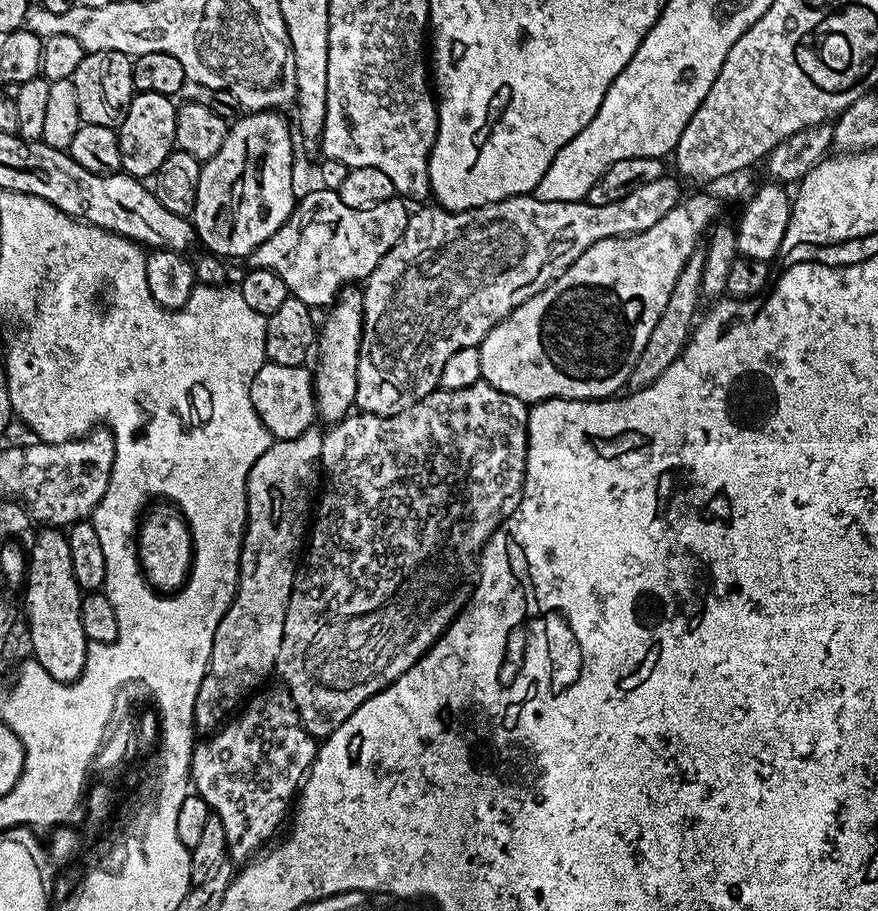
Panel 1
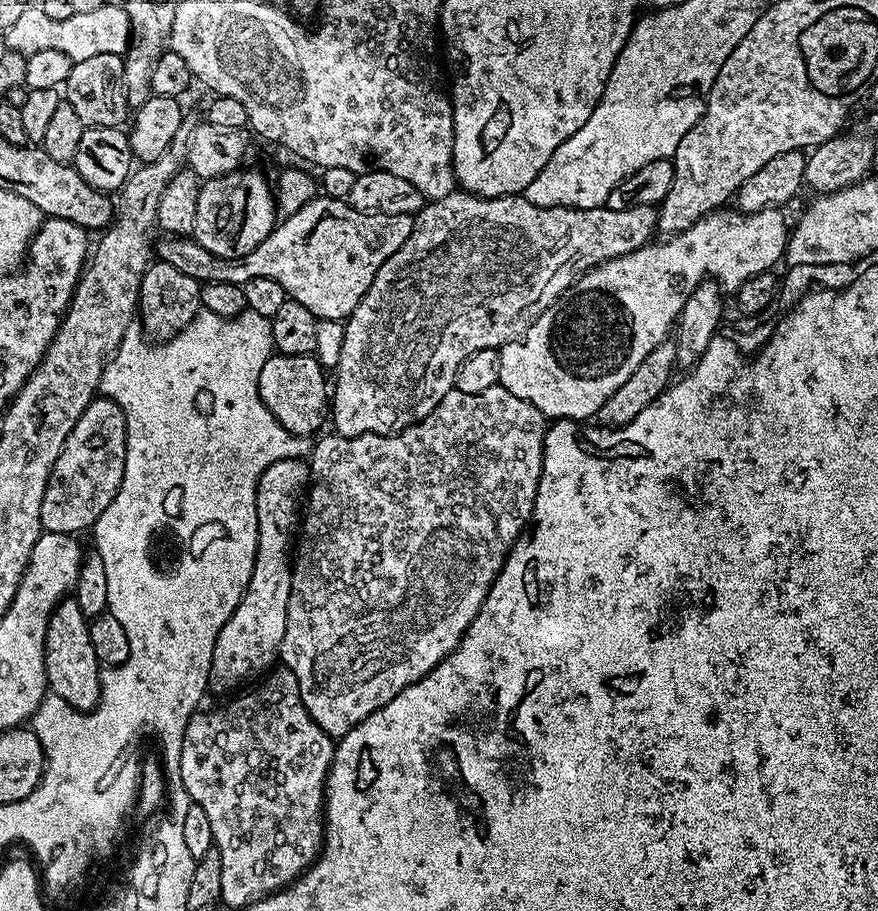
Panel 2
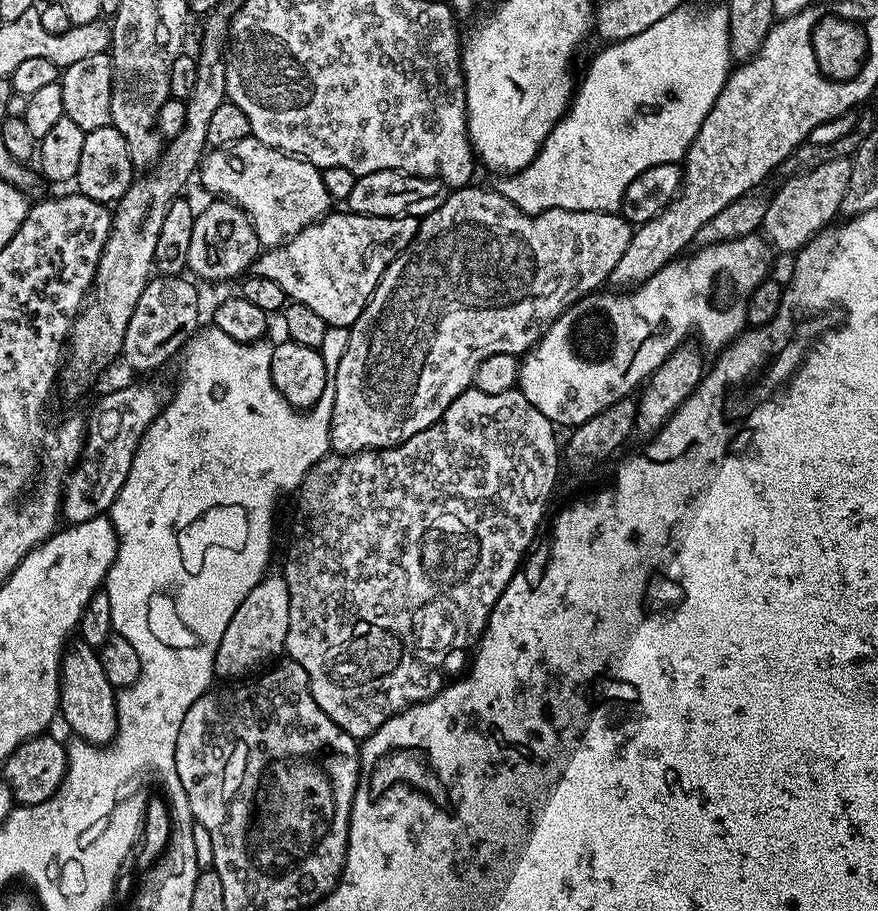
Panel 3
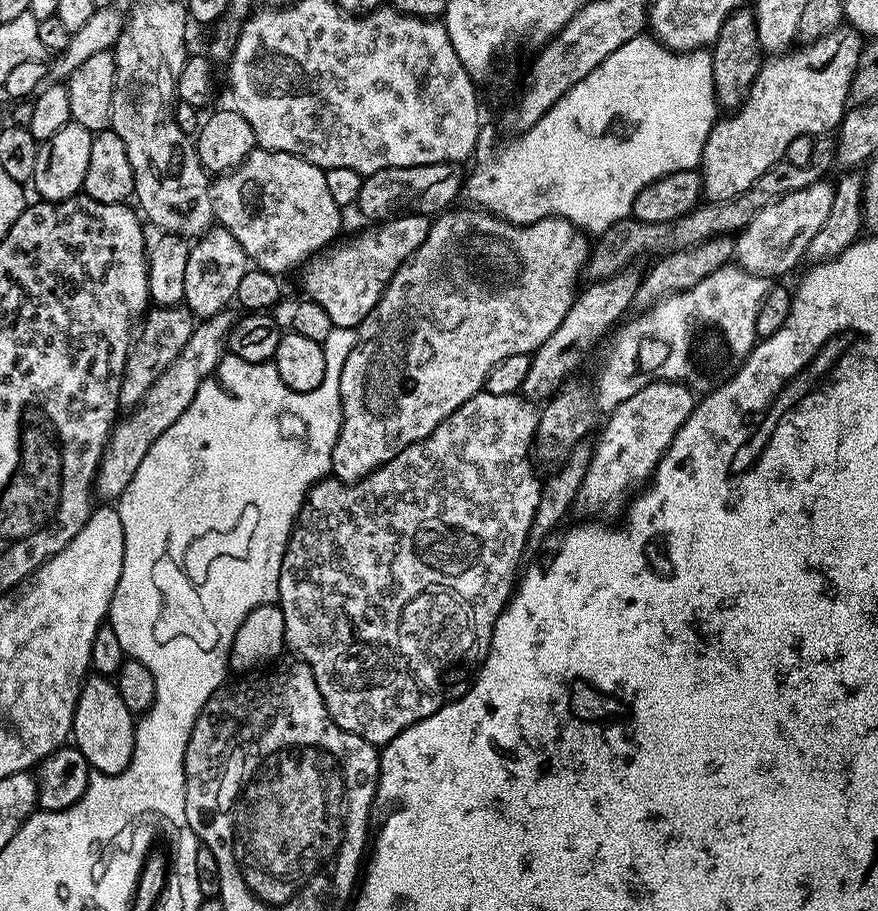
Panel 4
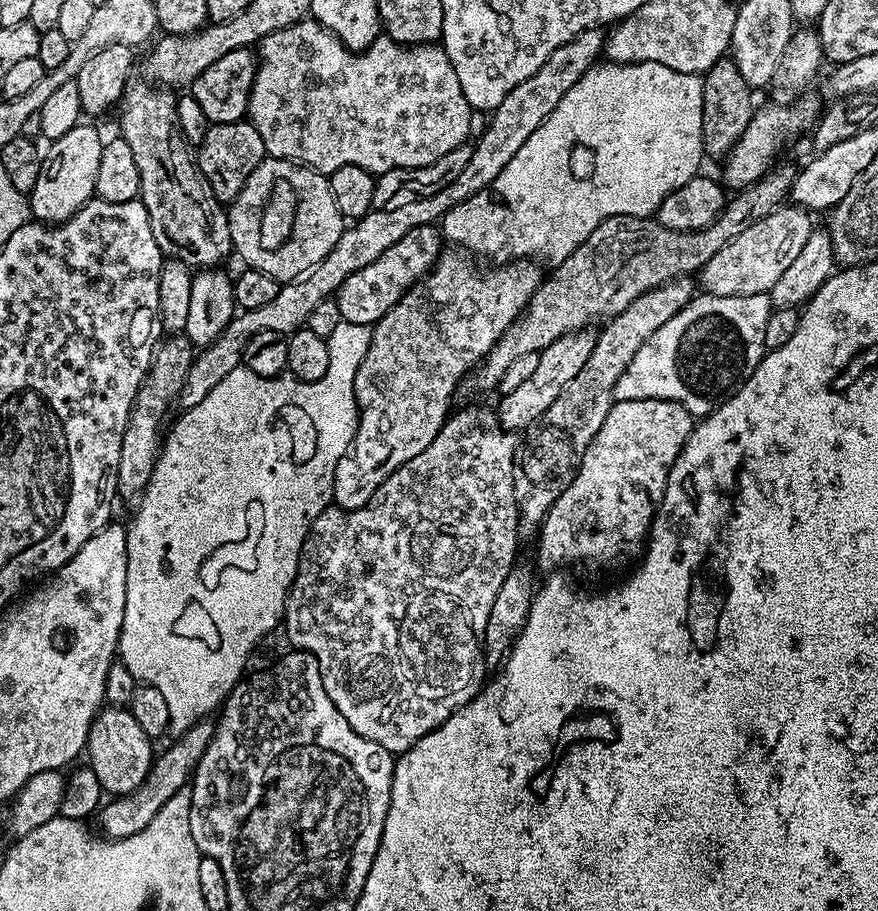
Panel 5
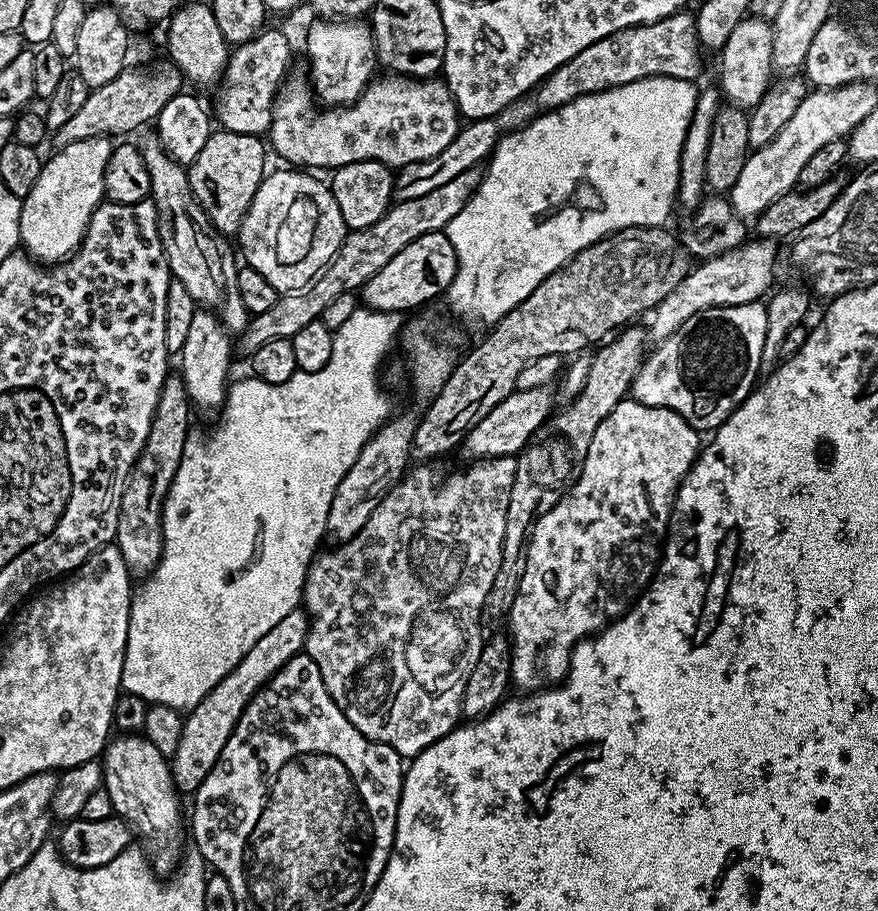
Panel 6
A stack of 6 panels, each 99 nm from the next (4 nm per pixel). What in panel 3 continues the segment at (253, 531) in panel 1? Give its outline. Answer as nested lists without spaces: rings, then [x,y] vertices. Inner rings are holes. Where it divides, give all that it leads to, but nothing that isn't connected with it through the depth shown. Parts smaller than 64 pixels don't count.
[[[283,575],[263,576],[258,586],[254,586],[254,590],[246,594],[242,606],[234,610],[234,618],[230,618],[230,626],[226,626],[226,634],[222,634],[222,642],[218,642],[218,654],[214,658],[215,675],[219,679],[220,676],[224,679],[221,681],[236,682],[241,678],[251,677],[261,666],[283,657],[286,630],[289,626],[290,594]]]

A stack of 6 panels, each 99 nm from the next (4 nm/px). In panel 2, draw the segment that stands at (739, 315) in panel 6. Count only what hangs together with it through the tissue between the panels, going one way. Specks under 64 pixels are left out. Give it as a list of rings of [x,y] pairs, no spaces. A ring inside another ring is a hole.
[[[779,207],[763,208],[757,212],[742,212],[739,210],[717,210],[709,212],[703,216],[698,222],[694,222],[694,226],[690,226],[686,230],[676,233],[675,236],[669,236],[661,239],[661,244],[657,242],[649,242],[643,248],[634,250],[625,256],[619,256],[613,260],[603,260],[601,264],[595,264],[588,272],[582,273],[576,281],[571,284],[555,302],[544,311],[530,327],[528,327],[523,336],[518,340],[512,340],[509,344],[504,344],[498,350],[500,353],[500,361],[498,362],[498,374],[500,375],[499,387],[510,390],[510,394],[514,394],[514,398],[522,398],[526,402],[530,402],[535,408],[541,412],[546,418],[552,420],[578,420],[587,421],[589,418],[595,417],[596,411],[603,406],[606,398],[610,398],[610,394],[614,394],[614,390],[618,390],[618,386],[622,386],[622,382],[626,382],[626,378],[630,378],[630,374],[634,374],[638,362],[642,362],[642,358],[646,358],[646,354],[650,354],[650,350],[654,350],[654,346],[658,346],[663,340],[669,339],[670,333],[673,331],[676,320],[680,316],[682,306],[686,302],[686,298],[690,298],[690,294],[694,290],[694,286],[698,286],[706,278],[711,278],[720,285],[725,293],[735,293],[737,288],[742,286],[742,282],[746,282],[746,278],[754,278],[754,274],[762,274],[763,272],[771,272],[777,266],[779,260],[785,259],[788,251],[788,238],[790,235],[790,224],[784,221],[784,216]]]

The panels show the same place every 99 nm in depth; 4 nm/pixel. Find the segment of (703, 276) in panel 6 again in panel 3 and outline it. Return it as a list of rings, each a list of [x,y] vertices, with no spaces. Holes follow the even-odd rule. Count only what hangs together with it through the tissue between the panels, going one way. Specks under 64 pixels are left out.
[[[834,158],[833,161],[816,162],[809,172],[790,177],[768,200],[768,209],[762,225],[762,232],[767,243],[773,249],[781,248],[784,252],[795,254],[805,244],[809,244],[819,232],[829,227],[837,219],[835,216],[838,216],[840,212],[842,194],[846,194],[850,186],[851,169],[851,159]]]

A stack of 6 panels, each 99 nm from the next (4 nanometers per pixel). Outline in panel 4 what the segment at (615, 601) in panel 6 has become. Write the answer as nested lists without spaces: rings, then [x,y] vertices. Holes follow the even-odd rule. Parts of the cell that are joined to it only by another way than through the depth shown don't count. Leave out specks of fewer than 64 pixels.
[[[655,380],[642,386],[638,394],[607,413],[608,421],[599,429],[600,437],[594,440],[592,461],[588,463],[586,478],[576,495],[575,515],[608,522],[611,516],[619,517],[625,511],[626,501],[641,486],[651,481],[658,462],[666,454],[670,442],[682,430],[698,403],[692,389],[676,380]]]

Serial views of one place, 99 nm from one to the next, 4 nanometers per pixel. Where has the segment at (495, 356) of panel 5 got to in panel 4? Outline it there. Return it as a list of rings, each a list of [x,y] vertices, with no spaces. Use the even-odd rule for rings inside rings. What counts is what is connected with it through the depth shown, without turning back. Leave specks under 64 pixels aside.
[[[826,134],[819,137],[813,144],[812,164],[798,164],[783,160],[776,163],[766,172],[754,186],[746,189],[741,196],[735,196],[729,200],[713,200],[701,203],[699,206],[686,213],[682,218],[670,222],[642,222],[641,220],[619,220],[614,222],[605,232],[599,233],[600,240],[591,245],[588,263],[586,265],[587,275],[592,275],[593,281],[605,280],[619,272],[631,269],[635,260],[643,256],[659,258],[668,255],[669,252],[677,252],[683,248],[693,248],[704,240],[713,240],[715,236],[732,236],[739,233],[740,229],[746,227],[761,212],[765,204],[772,204],[776,199],[786,193],[797,192],[806,189],[816,180],[823,179],[826,170],[836,161],[836,139],[833,135]]]

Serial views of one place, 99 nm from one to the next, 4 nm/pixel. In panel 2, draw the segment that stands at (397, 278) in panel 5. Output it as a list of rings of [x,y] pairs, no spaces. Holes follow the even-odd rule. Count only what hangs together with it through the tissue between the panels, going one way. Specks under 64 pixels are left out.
[[[320,194],[315,200],[306,202],[302,210],[294,214],[284,216],[273,228],[272,233],[250,254],[238,257],[237,260],[227,260],[221,256],[215,256],[206,246],[202,246],[195,238],[160,238],[154,244],[154,252],[161,260],[165,260],[170,266],[182,270],[182,274],[199,280],[201,285],[214,282],[230,282],[243,286],[254,278],[274,278],[278,286],[288,296],[289,300],[302,302],[310,314],[314,314],[321,322],[344,322],[348,316],[362,302],[366,290],[374,282],[378,270],[390,257],[410,238],[412,233],[412,216],[406,214],[382,214],[381,212],[360,212],[357,208],[351,208],[347,200],[335,200],[329,196]]]

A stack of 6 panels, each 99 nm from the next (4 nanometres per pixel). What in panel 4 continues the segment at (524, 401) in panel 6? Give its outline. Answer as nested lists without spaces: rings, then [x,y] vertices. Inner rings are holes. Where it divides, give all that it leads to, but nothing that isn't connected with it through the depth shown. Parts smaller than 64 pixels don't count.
[[[625,270],[605,280],[589,283],[589,288],[585,292],[583,289],[573,299],[566,318],[562,318],[562,326],[558,326],[558,330],[554,330],[554,334],[550,334],[550,338],[546,338],[546,342],[531,353],[530,371],[526,374],[526,382],[522,382],[520,387],[525,400],[544,402],[565,387],[564,379],[591,354],[592,347],[604,335],[607,337],[625,319],[624,311],[635,305],[641,279],[639,271]]]

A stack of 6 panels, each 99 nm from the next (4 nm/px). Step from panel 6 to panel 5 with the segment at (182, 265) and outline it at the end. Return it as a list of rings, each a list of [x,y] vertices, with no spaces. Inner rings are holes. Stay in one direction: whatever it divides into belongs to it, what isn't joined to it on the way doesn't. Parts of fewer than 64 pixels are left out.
[[[144,78],[133,79],[124,90],[124,99],[120,101],[119,135],[130,146],[134,154],[134,163],[138,165],[140,175],[139,199],[146,206],[150,214],[150,230],[154,230],[154,238],[158,242],[160,251],[165,257],[186,262],[193,270],[212,270],[229,255],[234,249],[230,238],[227,211],[222,207],[221,200],[216,197],[210,182],[200,172],[197,153],[193,145],[188,143],[180,132],[180,125],[176,123],[177,97],[167,87],[149,83]]]

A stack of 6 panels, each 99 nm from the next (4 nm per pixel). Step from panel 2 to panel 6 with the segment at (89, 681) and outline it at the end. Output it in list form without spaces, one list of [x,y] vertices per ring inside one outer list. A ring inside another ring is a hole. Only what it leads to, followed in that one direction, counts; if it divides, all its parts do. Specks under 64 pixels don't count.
[[[120,734],[117,737],[117,740],[116,737],[109,739],[102,753],[102,786],[110,794],[112,811],[125,820],[138,840],[141,840],[139,843],[153,872],[175,873],[186,848],[186,820],[180,817],[182,796],[172,780],[169,757],[159,753],[157,747],[143,735]]]

